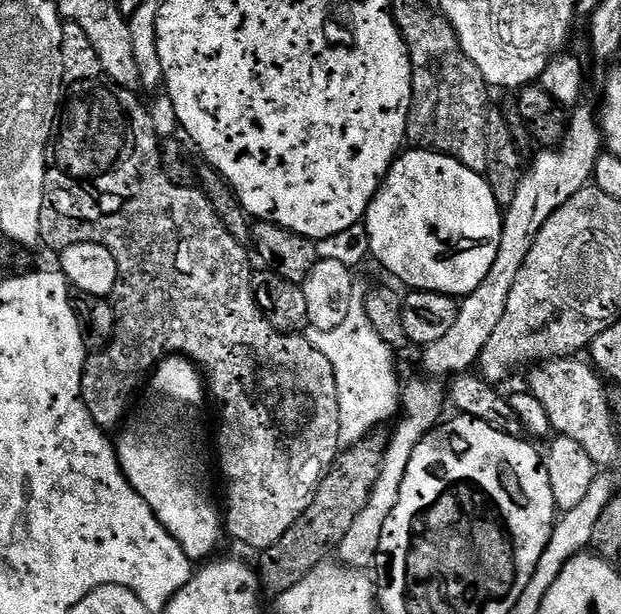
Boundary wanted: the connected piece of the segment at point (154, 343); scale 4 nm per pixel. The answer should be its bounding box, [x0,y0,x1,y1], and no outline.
[39,22,341,552]

